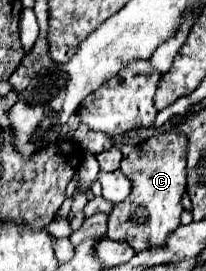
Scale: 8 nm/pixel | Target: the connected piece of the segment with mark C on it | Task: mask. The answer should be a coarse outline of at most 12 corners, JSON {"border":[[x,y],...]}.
{"border":[[188,140],[140,142],[106,232],[136,252],[180,226]]}

